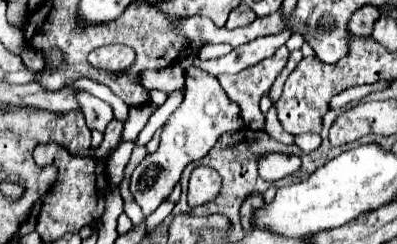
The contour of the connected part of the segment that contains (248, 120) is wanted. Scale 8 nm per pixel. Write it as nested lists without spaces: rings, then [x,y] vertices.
[[[283,47],[283,53],[275,53],[271,59],[261,61],[259,65],[237,75],[219,75],[219,85],[231,101],[241,107],[241,119],[245,127],[259,131],[265,125],[265,115],[259,111],[259,99],[273,85],[281,69],[289,59],[289,49]]]

